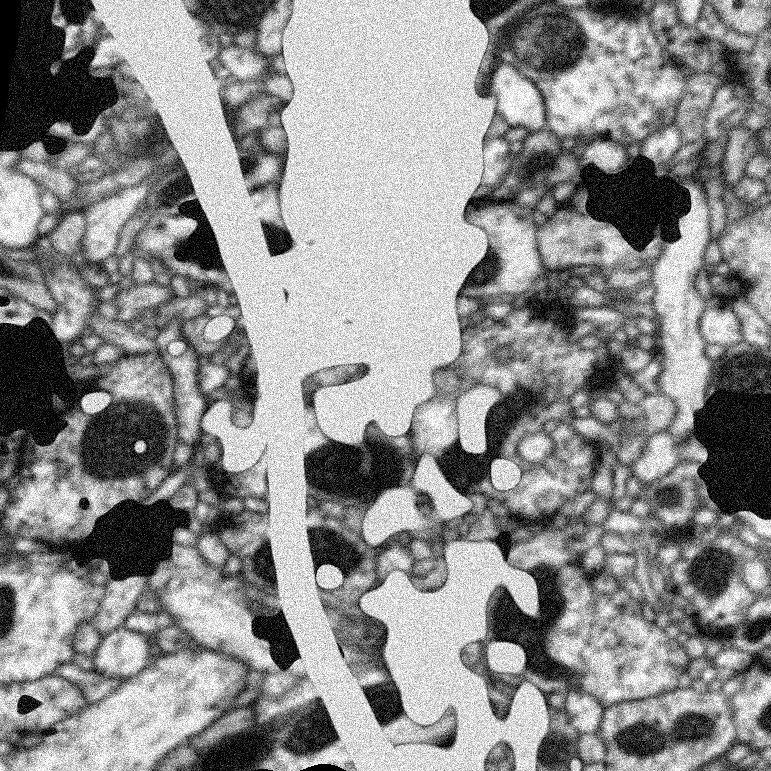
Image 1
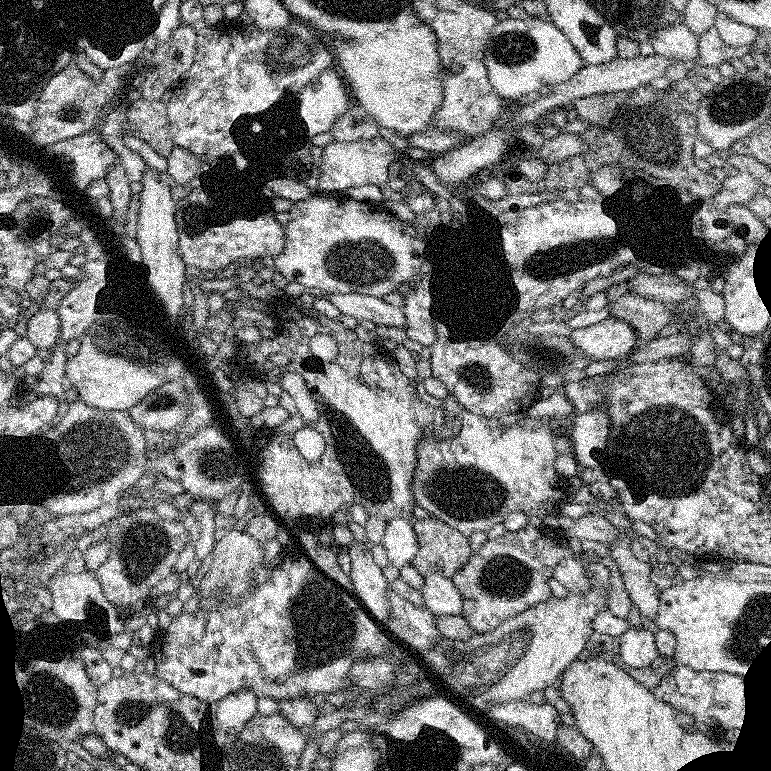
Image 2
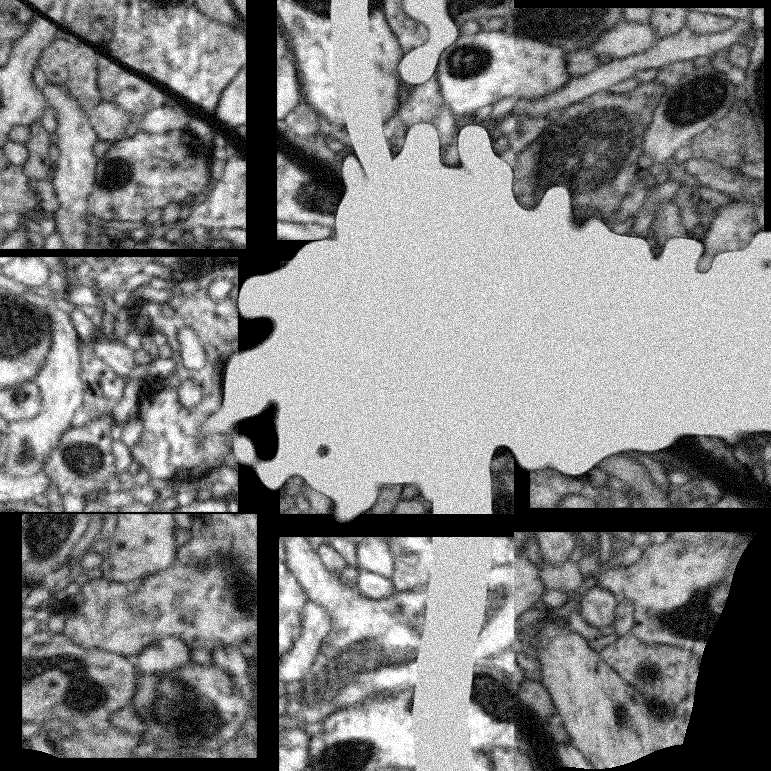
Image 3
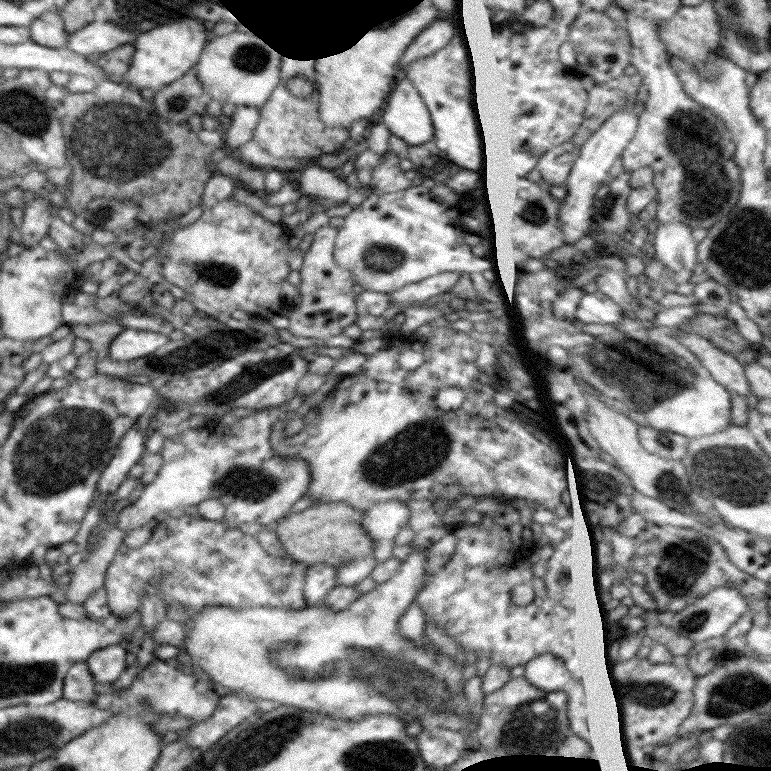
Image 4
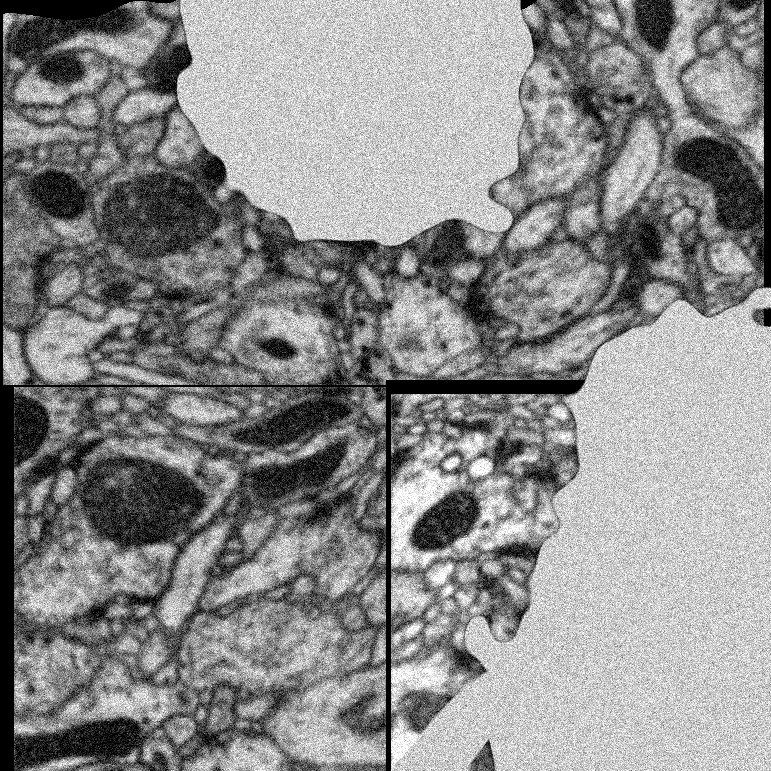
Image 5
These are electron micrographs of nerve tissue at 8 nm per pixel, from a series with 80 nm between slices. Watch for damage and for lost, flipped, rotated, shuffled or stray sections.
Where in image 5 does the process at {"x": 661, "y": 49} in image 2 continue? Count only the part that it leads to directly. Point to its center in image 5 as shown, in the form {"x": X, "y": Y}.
{"x": 140, "y": 106}

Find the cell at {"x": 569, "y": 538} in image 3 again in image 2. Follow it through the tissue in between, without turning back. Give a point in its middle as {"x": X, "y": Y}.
{"x": 570, "y": 575}

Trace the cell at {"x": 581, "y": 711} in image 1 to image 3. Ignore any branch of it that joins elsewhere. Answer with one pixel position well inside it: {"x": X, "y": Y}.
{"x": 165, "y": 655}

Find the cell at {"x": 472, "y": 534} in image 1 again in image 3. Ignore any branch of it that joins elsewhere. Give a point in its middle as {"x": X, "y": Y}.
{"x": 380, "y": 648}

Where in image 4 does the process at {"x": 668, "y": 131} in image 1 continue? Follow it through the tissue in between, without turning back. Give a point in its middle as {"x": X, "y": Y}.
{"x": 555, "y": 165}

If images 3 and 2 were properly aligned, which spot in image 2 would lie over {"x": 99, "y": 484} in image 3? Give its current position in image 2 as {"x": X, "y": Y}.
{"x": 236, "y": 497}

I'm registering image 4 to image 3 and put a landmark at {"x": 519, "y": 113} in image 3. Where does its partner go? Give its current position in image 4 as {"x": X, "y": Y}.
{"x": 171, "y": 90}

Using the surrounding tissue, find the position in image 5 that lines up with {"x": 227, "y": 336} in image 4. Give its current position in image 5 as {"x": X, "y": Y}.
{"x": 308, "y": 409}

